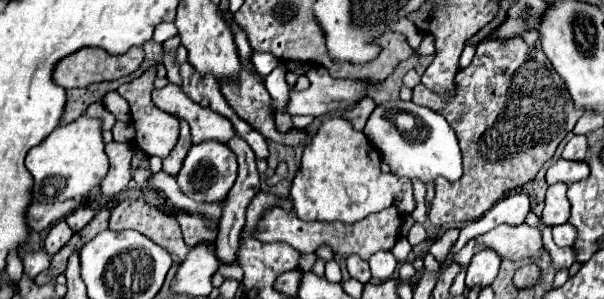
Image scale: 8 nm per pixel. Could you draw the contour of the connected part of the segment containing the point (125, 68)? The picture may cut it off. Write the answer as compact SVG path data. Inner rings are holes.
M81 48L55 66L55 82L65 90L71 90L95 82L117 80L139 70L143 58L145 52L141 48L131 48L131 52L123 56L111 56L101 48Z

